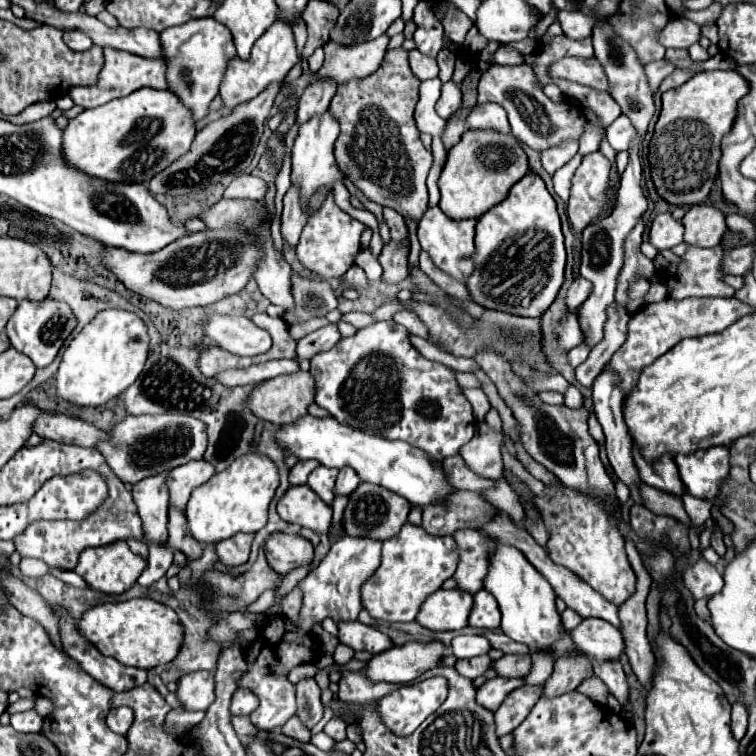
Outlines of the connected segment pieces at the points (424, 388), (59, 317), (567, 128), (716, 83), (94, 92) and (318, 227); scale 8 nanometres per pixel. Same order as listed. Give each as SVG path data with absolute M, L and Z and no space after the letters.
M376 322L370 328L358 330L352 338L340 338L338 344L310 360L310 372L316 378L316 404L326 408L340 424L352 426L362 432L378 434L388 440L404 440L416 448L422 448L432 458L448 458L460 452L462 444L474 436L474 414L472 406L462 394L456 382L454 370L440 362L426 360L412 344L410 332L390 322Z
M22 300L16 308L16 312L12 314L12 318L8 320L6 326L6 334L10 338L12 348L16 348L18 352L26 354L36 368L44 368L48 366L58 350L62 348L64 340L68 338L68 334L76 328L76 316L70 312L68 304L56 302L56 300L42 300L42 302L30 302L30 300Z
M492 64L478 84L478 102L496 102L508 112L508 120L512 126L512 134L528 144L530 148L542 152L550 146L560 144L568 138L580 138L586 118L580 108L574 108L570 104L554 104L546 94L542 92L542 86L538 84L532 68L528 64L518 66L500 66Z
M714 70L714 72L698 72L688 82L684 82L676 90L668 90L662 94L662 112L658 116L654 136L648 146L648 162L650 174L656 186L656 192L662 200L672 206L694 206L702 204L716 180L718 174L718 158L720 158L720 140L732 128L736 118L736 104L748 92L746 80L738 78L734 70Z
M106 48L104 52L104 66L98 76L98 82L92 86L73 86L68 91L68 95L78 106L90 109L92 106L102 106L114 98L128 96L130 92L150 86L150 88L168 88L166 82L166 62L164 60L150 60L142 56L134 56L128 52L120 52L116 48Z
M330 192L322 208L314 216L310 216L308 224L302 230L300 242L296 246L298 258L310 272L314 272L320 278L326 278L326 280L340 278L354 264L354 256L360 250L360 236L364 230L366 230L366 224L354 220L344 210L340 210Z

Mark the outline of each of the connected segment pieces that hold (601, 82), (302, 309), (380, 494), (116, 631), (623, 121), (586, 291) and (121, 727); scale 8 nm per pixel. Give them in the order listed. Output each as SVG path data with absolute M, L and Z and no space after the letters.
M560 58L556 60L550 68L548 74L552 78L564 78L564 80L572 80L578 82L582 86L600 90L600 92L610 92L610 84L608 78L604 74L602 64L596 58Z
M292 274L292 296L294 296L294 310L284 314L284 320L292 324L300 324L314 316L326 316L338 306L338 298L334 296L332 286L326 280L306 280L298 274Z
M362 482L350 494L348 506L344 510L344 532L350 534L350 536L386 540L388 536L398 534L398 530L406 524L410 508L412 508L412 504L406 498L402 498L402 496L382 488L382 486L376 486L376 484L370 484L370 482Z
M132 598L126 602L94 606L78 620L78 630L104 656L112 656L126 666L144 670L172 662L184 642L184 630L176 612L152 598Z
M620 114L608 128L606 128L606 136L608 136L608 142L612 148L616 150L628 150L632 138L636 136L634 132L634 126L630 124L628 116Z
M578 276L578 278L572 282L572 286L570 286L570 290L568 290L568 296L566 296L568 308L570 308L570 310L576 310L576 308L590 296L590 292L592 292L592 284L590 284L586 278Z
M112 708L110 714L108 714L108 726L116 732L116 734L126 734L128 728L132 726L132 720L134 720L134 714L132 714L132 708Z

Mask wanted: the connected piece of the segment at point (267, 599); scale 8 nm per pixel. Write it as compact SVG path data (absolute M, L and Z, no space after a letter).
M266 590L256 602L250 604L248 612L260 612L260 614L264 614L272 604L274 604L274 592L272 590Z

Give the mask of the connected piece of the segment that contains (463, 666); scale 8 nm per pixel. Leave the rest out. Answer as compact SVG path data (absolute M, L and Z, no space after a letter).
M474 656L474 658L470 658L470 660L458 660L456 662L456 670L462 674L462 676L466 676L466 678L478 678L478 676L482 676L488 668L490 668L490 664L492 664L492 660L490 660L490 656Z

